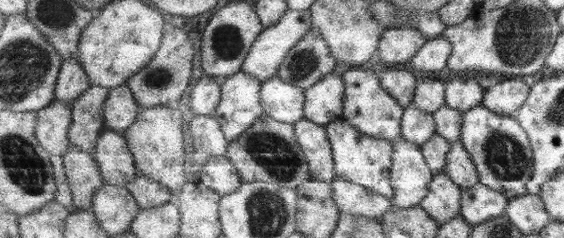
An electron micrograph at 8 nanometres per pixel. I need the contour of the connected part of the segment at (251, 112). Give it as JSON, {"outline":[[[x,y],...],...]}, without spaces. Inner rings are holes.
{"outline":[[[242,71],[222,79],[222,101],[210,115],[221,123],[230,142],[242,137],[265,114],[262,84],[254,75]]]}

